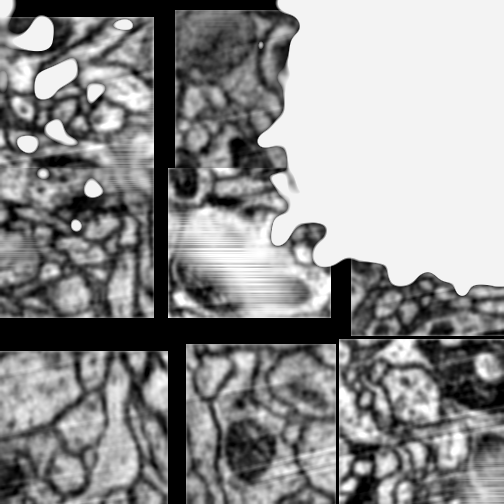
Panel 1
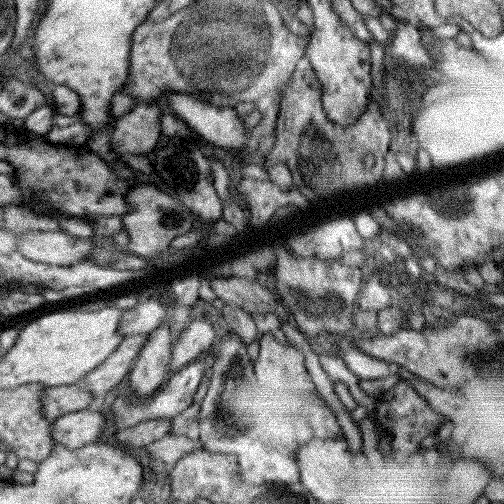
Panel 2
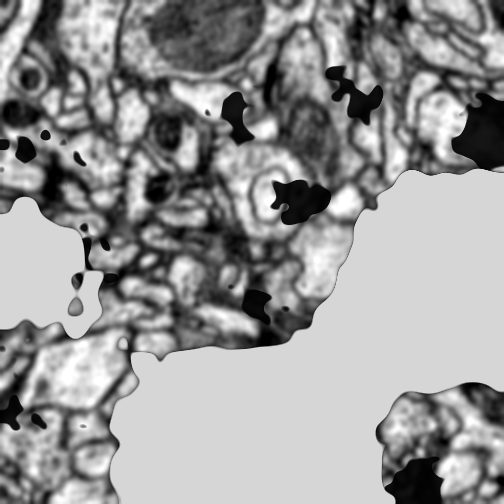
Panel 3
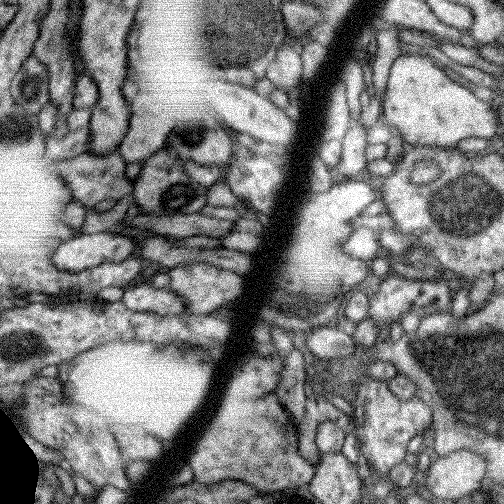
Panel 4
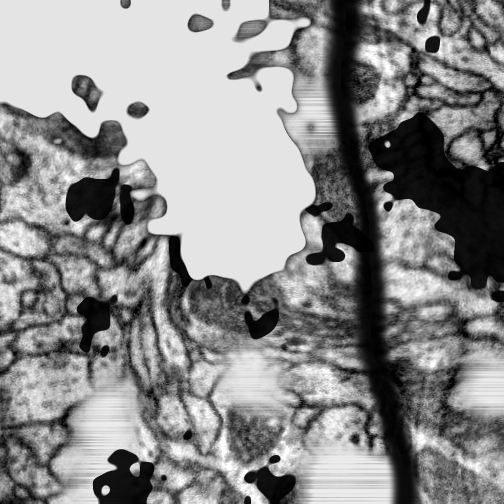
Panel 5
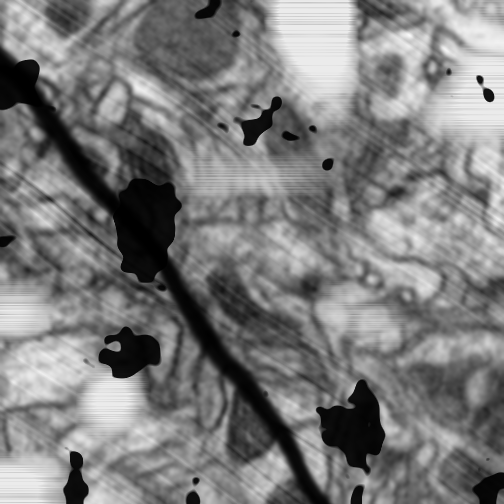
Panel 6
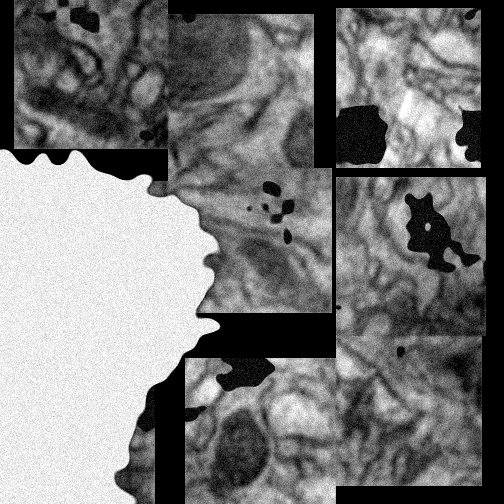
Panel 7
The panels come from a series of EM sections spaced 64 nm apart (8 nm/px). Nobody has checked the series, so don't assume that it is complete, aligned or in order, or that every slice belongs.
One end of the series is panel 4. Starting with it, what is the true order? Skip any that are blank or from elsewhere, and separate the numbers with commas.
4, 3, 2, 7, 6, 5, 1

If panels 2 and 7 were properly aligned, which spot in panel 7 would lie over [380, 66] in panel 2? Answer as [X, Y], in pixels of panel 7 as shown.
[356, 59]

